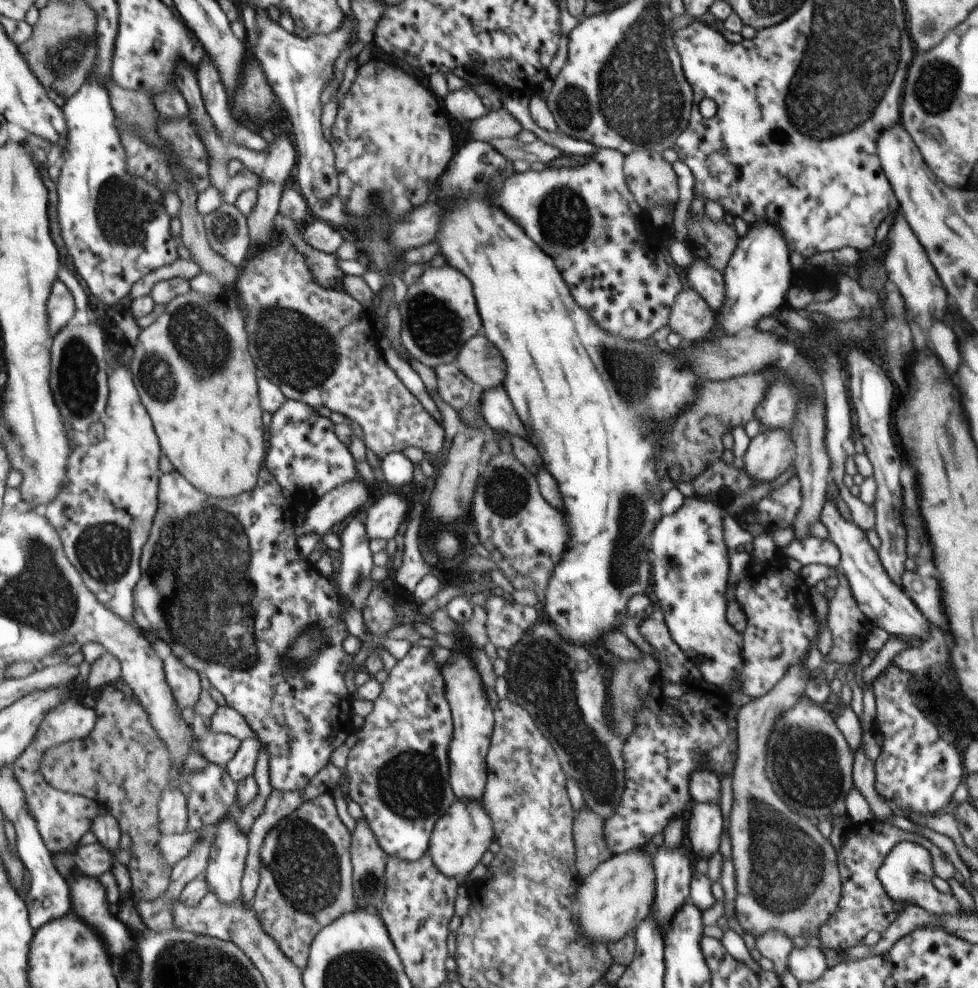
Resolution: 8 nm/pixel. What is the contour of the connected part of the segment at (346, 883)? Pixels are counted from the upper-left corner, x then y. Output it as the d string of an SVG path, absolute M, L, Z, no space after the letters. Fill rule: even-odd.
M324 794L307 801L291 816L285 817L269 832L262 848L263 868L258 893L251 904L258 912L266 931L274 936L283 952L305 970L310 963L310 950L319 932L334 923L341 915L357 908L354 891L354 864L350 850L353 834L337 812L333 795Z

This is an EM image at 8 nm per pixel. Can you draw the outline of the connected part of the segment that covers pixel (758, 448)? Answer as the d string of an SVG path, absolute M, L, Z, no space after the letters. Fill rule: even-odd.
M782 429L762 430L749 441L742 456L742 469L755 484L770 483L788 466L793 465L795 445L792 440Z

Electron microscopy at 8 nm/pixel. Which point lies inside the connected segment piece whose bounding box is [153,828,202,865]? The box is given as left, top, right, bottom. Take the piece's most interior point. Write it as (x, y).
(173, 849)

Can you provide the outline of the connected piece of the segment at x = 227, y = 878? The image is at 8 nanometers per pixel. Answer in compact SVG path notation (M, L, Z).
M237 816L223 819L218 824L208 867L206 870L206 880L211 886L211 891L215 891L219 899L224 903L234 903L243 898L242 880L246 874L247 857L250 854L250 838L237 820Z

